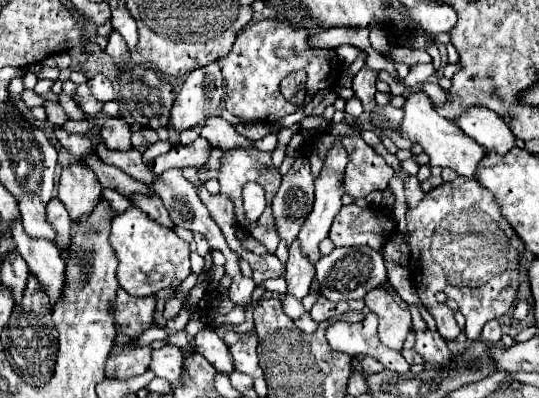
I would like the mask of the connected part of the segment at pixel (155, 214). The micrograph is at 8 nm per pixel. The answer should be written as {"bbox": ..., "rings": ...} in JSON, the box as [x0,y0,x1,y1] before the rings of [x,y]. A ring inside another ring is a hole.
{"bbox":[131,195,173,229],"rings":[[[133,195],[131,197],[135,207],[139,207],[141,211],[145,211],[153,221],[159,221],[163,227],[169,227],[173,229],[173,221],[169,219],[167,215],[167,209],[163,207],[161,199],[157,195],[151,195],[151,197],[145,197],[145,195]]]}

